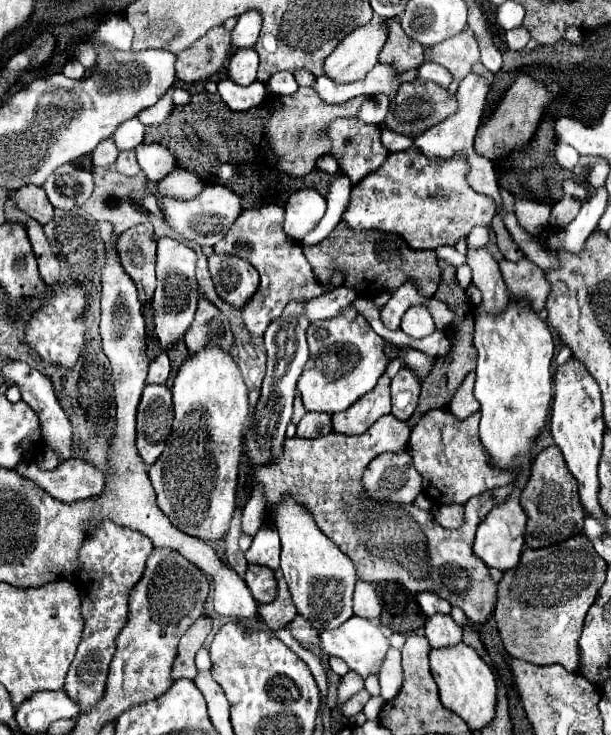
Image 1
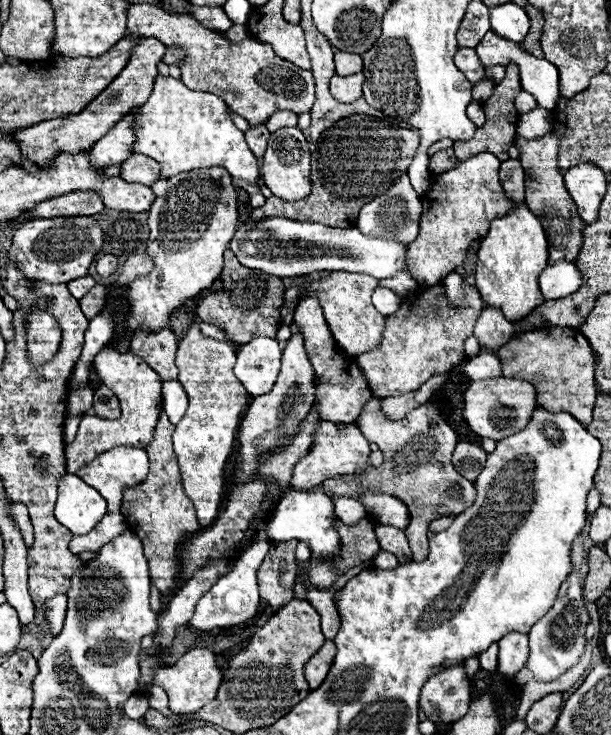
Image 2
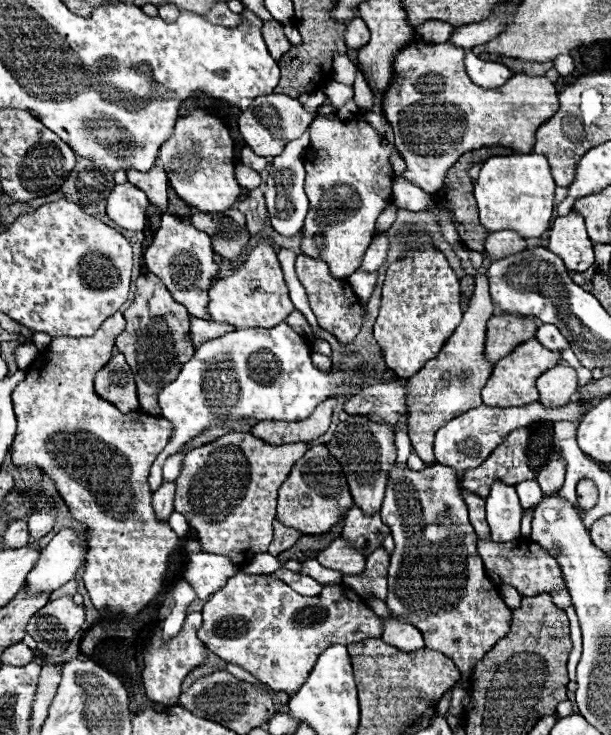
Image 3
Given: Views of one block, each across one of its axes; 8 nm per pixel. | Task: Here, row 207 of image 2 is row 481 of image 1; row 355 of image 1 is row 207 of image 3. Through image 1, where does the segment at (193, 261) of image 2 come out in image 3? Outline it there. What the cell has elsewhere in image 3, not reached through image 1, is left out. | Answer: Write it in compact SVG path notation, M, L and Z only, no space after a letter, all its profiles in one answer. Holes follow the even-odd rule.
M194 108L178 118L170 140L160 146L158 160L168 172L174 192L200 212L224 212L242 192L234 178L234 140L222 120L202 108Z

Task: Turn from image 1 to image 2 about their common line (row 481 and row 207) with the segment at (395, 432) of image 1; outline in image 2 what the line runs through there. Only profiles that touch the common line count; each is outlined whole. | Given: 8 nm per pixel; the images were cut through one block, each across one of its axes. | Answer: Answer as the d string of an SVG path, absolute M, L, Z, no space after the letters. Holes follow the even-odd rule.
M354 114L338 120L332 128L322 132L312 152L312 192L304 200L286 202L270 196L264 206L252 210L254 220L268 216L288 216L292 220L308 220L320 224L336 224L336 228L354 226L360 208L384 194L400 172L406 172L420 136L410 128L392 128L382 120L366 114Z

